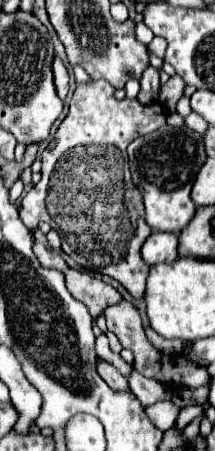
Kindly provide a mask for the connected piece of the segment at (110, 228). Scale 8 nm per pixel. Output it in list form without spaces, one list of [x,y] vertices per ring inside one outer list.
[[[107,81],[77,83],[77,89],[69,103],[69,113],[59,125],[53,141],[41,153],[43,169],[41,181],[33,185],[33,189],[21,199],[19,217],[29,231],[35,231],[39,223],[47,221],[51,229],[55,229],[63,239],[63,251],[81,267],[93,271],[95,265],[107,263],[97,267],[99,273],[117,279],[135,299],[143,299],[145,281],[149,275],[149,265],[141,257],[141,245],[151,235],[151,227],[145,223],[143,199],[139,189],[133,185],[129,169],[127,169],[127,145],[159,127],[165,125],[167,111],[161,103],[141,105],[137,99],[123,99],[117,101],[113,97],[115,87]]]

